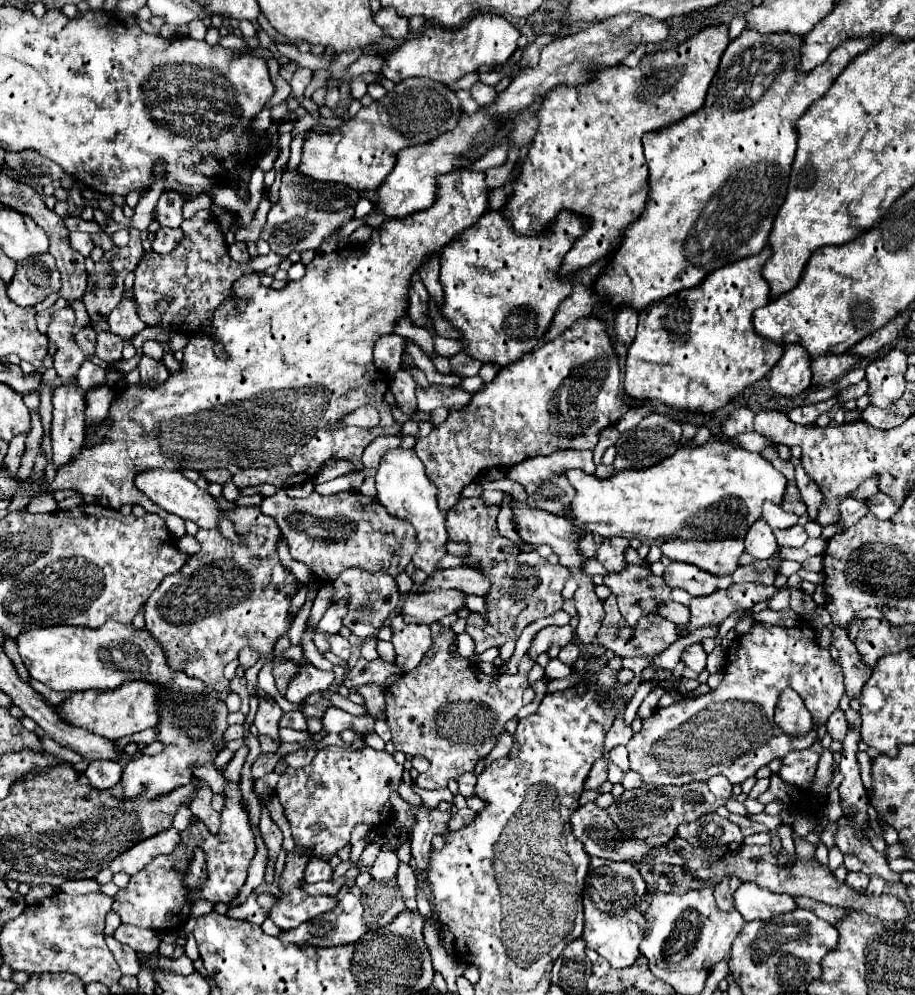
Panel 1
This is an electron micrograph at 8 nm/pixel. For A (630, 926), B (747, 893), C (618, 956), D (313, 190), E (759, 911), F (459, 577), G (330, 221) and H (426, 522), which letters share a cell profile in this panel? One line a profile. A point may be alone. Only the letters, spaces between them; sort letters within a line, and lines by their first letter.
A C
B E
D G
F
H

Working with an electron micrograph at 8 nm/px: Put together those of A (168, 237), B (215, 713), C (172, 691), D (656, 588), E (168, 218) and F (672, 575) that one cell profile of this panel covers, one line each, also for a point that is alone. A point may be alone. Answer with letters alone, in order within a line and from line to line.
A
B C
D
E
F

